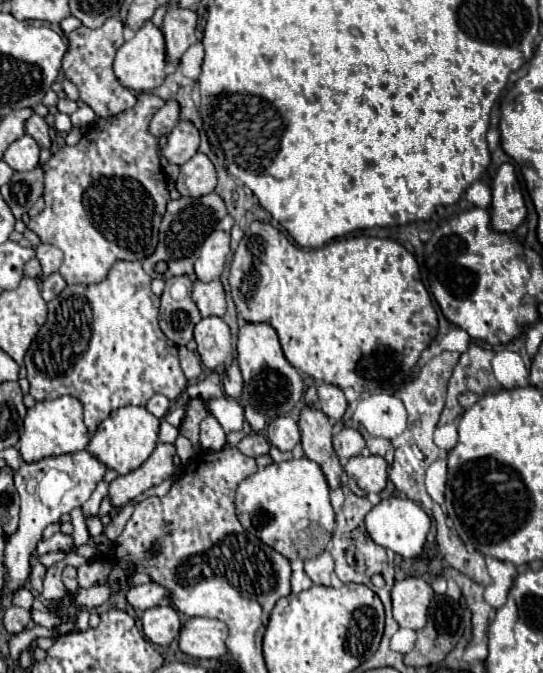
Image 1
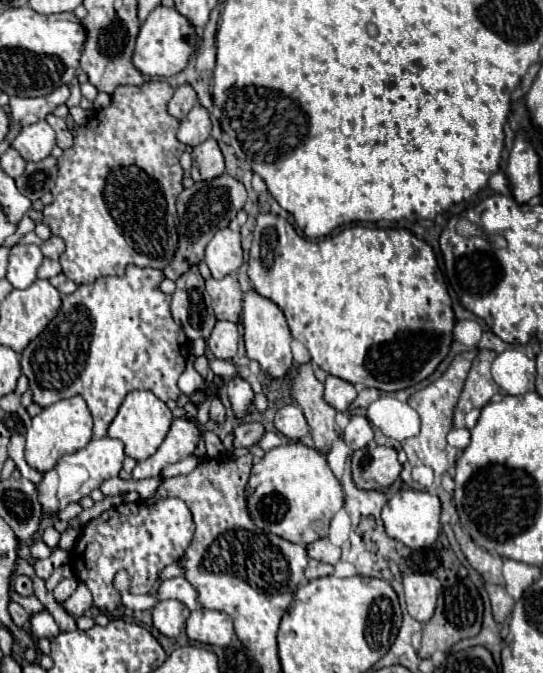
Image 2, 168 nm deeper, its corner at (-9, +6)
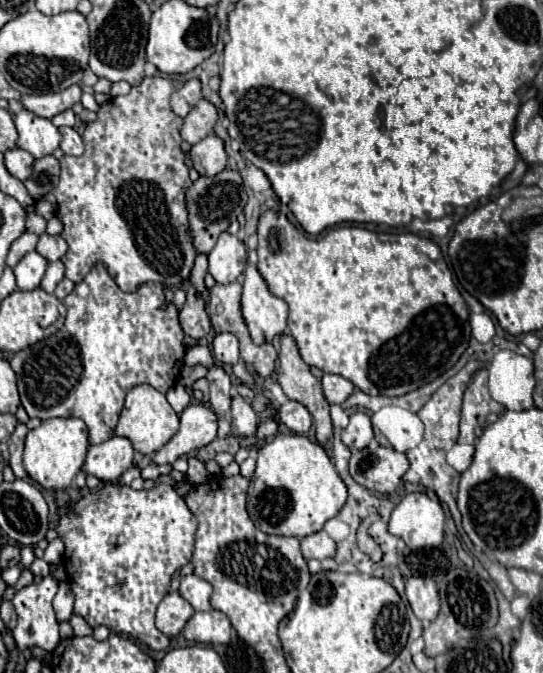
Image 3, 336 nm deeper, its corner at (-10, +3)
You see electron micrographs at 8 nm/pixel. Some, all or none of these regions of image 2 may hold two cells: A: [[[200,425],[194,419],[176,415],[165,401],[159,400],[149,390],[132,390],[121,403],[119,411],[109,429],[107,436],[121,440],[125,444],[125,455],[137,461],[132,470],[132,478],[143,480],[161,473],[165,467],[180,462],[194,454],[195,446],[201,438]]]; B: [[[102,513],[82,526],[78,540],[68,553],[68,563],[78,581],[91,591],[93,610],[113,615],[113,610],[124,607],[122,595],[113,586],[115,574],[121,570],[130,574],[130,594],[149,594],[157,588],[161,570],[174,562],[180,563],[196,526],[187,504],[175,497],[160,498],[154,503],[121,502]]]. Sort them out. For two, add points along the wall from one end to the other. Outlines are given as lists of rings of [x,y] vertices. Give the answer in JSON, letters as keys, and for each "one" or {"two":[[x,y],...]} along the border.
{"A":{"two":[[176,415],[155,451],[145,459],[137,461]]},"B":"one"}

